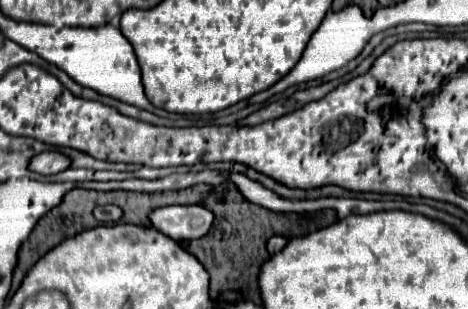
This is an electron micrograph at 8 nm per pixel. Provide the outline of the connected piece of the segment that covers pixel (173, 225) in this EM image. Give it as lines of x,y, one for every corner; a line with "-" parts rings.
170,205
154,209
148,219
160,233
176,241
188,241
204,237
212,225
214,215
202,205

